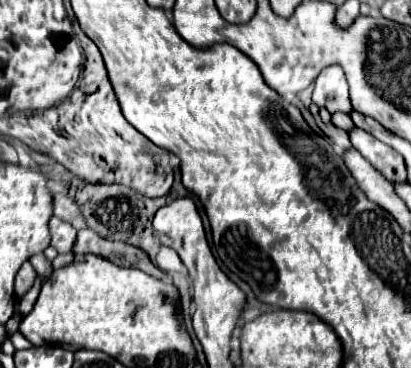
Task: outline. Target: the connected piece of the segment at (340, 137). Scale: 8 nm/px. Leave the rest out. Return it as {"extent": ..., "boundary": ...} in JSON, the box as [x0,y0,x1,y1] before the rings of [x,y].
{"extent":[316,118,350,150],"boundary":[[[316,118],[316,122],[318,122],[318,128],[324,132],[324,136],[332,142],[334,150],[346,150],[346,148],[350,148],[350,142],[348,142],[348,132],[344,132],[344,130],[336,128],[332,122],[324,124],[320,118]]]}

